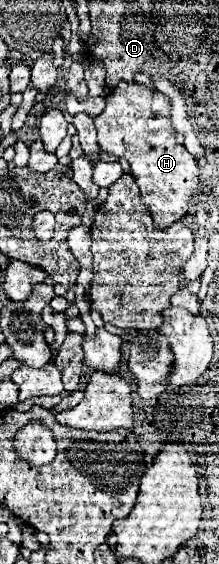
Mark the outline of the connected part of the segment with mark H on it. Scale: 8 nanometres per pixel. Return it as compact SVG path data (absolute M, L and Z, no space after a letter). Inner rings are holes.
M118 82L116 88L112 90L110 96L106 96L106 108L100 116L94 118L94 126L98 130L98 144L104 152L114 154L118 158L126 158L130 162L130 172L140 188L142 202L150 210L154 220L164 220L164 222L174 222L180 220L192 206L192 198L200 192L200 182L202 182L202 170L198 160L192 156L194 150L200 150L200 140L189 137L185 140L185 135L175 129L171 120L171 99L164 94L160 94L154 88L136 84L136 82ZM177 134L184 136L182 144L177 142Z

